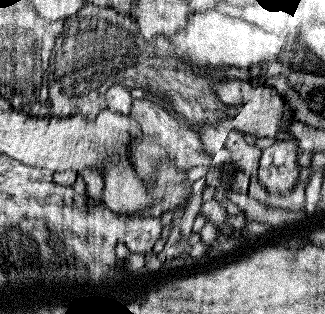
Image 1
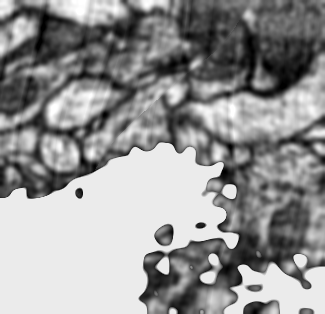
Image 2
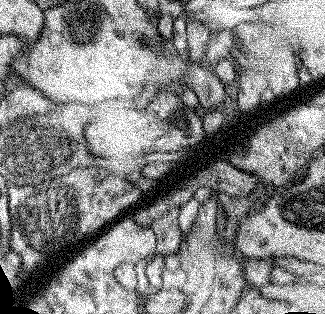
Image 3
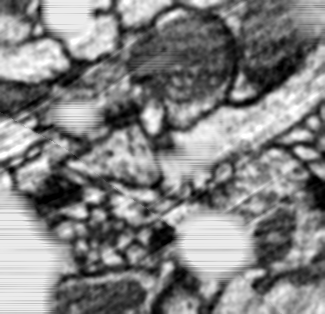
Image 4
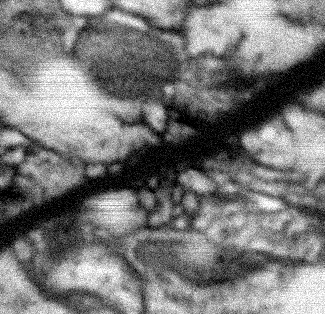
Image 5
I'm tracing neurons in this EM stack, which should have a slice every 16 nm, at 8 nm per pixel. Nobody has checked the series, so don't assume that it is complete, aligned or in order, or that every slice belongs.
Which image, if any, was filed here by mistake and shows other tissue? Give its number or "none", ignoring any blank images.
3

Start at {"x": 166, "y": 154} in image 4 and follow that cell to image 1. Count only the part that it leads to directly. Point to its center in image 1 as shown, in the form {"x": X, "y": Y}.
{"x": 124, "y": 195}

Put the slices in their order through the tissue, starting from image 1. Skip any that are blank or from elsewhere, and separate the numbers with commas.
1, 5, 2, 4

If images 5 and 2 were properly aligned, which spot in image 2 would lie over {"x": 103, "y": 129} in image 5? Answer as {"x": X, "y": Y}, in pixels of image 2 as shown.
{"x": 230, "y": 111}

